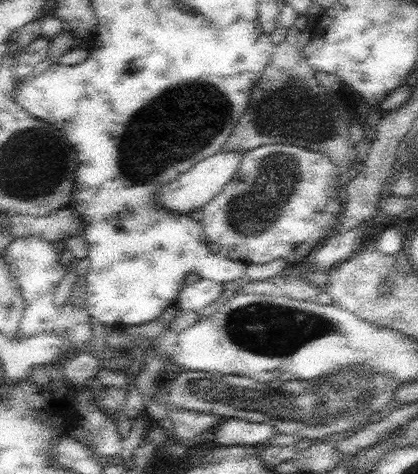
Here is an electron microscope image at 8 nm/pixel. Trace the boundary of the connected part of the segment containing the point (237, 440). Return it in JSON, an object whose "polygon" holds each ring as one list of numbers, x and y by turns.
{"polygon":[[241,418,224,419,216,428,211,430,211,440,218,444,254,446,265,443,275,434,280,433,277,426,263,422,249,422]]}

